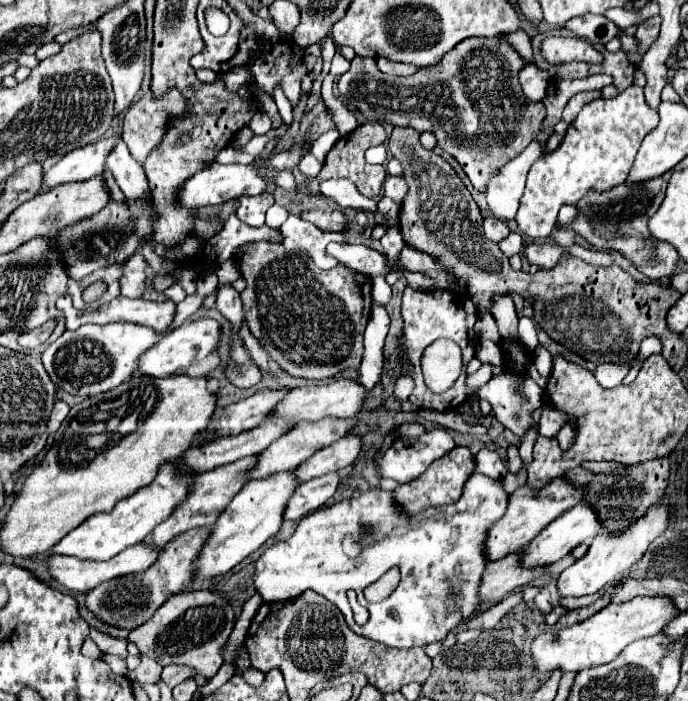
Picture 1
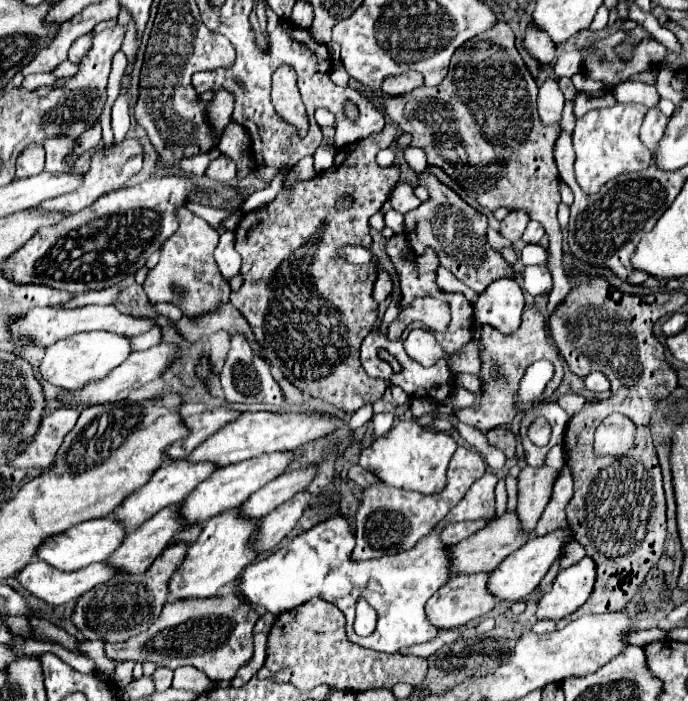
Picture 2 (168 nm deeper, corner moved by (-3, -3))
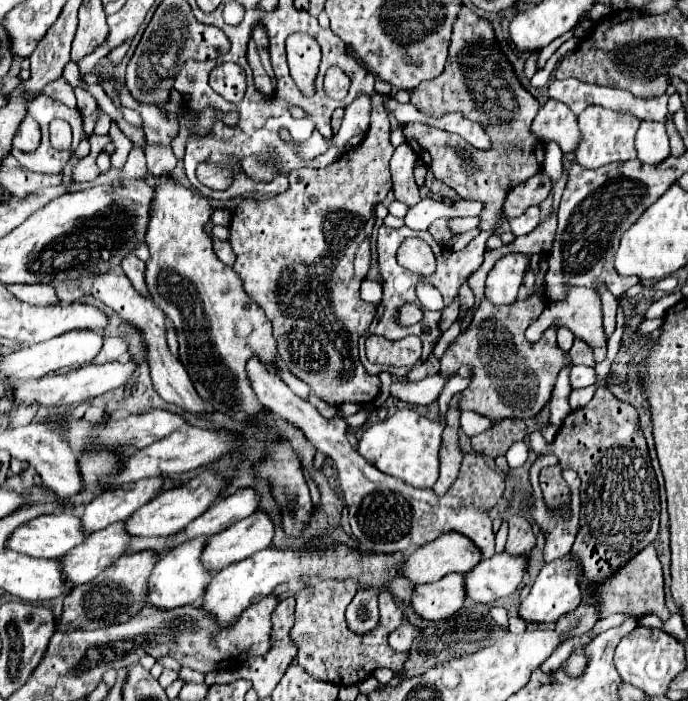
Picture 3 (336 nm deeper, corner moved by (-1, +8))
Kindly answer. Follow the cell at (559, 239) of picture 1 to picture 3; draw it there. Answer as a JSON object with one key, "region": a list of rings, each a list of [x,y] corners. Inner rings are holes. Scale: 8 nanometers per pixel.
{"region":[[[536,173],[534,177],[530,177],[530,181],[524,181],[522,185],[518,185],[518,189],[512,189],[504,201],[504,213],[508,219],[522,215],[530,205],[540,205],[548,193],[552,189],[550,179],[546,177],[546,173]]]}

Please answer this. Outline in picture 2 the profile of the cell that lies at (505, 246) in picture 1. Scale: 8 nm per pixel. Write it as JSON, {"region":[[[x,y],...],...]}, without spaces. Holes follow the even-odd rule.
{"region":[[[488,228],[488,244],[494,248],[494,250],[502,250],[502,248],[512,248],[512,242],[510,240],[504,240],[496,230]]]}

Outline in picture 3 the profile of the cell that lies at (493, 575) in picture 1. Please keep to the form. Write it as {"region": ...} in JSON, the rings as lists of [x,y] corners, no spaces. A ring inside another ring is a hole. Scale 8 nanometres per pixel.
{"region":[[[450,573],[440,581],[414,585],[414,593],[410,597],[410,607],[418,617],[428,621],[440,621],[452,617],[464,603],[464,575]]]}

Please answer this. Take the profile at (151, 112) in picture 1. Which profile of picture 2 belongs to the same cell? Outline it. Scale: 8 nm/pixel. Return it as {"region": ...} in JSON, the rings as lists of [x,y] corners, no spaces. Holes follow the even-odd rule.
{"region":[[[124,140],[120,142],[116,148],[108,148],[106,152],[100,152],[92,158],[92,164],[90,164],[90,170],[84,178],[84,184],[70,192],[70,194],[64,194],[64,196],[58,196],[58,198],[52,198],[52,200],[46,200],[40,204],[40,208],[44,210],[50,210],[50,212],[78,212],[80,208],[86,208],[88,204],[94,204],[100,196],[104,196],[104,192],[112,192],[116,188],[122,188],[134,174],[140,172],[142,168],[142,144],[140,140]]]}

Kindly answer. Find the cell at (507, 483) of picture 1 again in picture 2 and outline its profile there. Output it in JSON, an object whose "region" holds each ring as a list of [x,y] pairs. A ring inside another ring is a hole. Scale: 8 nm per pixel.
{"region":[[[499,480],[499,482],[496,485],[495,500],[496,500],[495,518],[498,518],[498,516],[501,516],[502,514],[504,514],[507,508],[508,496],[507,496],[507,491],[506,491],[504,480]]]}

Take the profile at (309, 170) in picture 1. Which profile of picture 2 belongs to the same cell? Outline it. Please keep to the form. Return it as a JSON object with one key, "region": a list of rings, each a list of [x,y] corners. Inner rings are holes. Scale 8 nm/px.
{"region":[[[324,146],[316,150],[316,172],[328,170],[332,166],[332,162],[334,162],[334,152],[332,150],[328,150]]]}

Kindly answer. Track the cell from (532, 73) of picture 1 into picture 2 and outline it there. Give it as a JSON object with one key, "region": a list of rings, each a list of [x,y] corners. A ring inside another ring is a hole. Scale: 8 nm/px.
{"region":[[[548,78],[538,90],[538,114],[544,124],[560,122],[560,114],[564,108],[564,94],[560,92],[558,80]]]}

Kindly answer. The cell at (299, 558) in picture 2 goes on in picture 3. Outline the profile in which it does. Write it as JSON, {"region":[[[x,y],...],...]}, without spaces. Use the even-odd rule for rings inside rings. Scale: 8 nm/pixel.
{"region":[[[344,545],[324,547],[318,551],[300,551],[300,553],[294,553],[290,549],[282,551],[282,549],[268,547],[264,551],[254,553],[252,557],[248,557],[244,561],[238,561],[226,569],[222,569],[222,573],[214,575],[210,585],[206,587],[200,607],[206,613],[210,613],[222,629],[228,629],[230,625],[234,625],[238,621],[238,617],[244,609],[248,609],[252,603],[258,603],[266,595],[270,595],[276,585],[288,583],[288,581],[308,583],[316,577],[322,577],[322,579],[352,577],[360,585],[366,585],[366,589],[358,589],[356,597],[352,599],[352,603],[346,609],[348,627],[356,633],[366,633],[378,625],[378,593],[380,591],[390,591],[390,593],[398,595],[404,605],[410,605],[410,595],[414,589],[414,585],[400,575],[400,561],[396,561],[392,555],[360,553],[360,551],[354,551]],[[360,607],[366,609],[364,619],[360,619]]]}

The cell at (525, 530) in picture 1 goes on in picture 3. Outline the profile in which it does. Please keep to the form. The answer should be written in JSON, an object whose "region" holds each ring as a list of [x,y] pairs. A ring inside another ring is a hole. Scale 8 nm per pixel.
{"region":[[[444,533],[438,539],[422,545],[414,553],[406,555],[402,561],[400,573],[402,573],[402,577],[410,579],[412,583],[432,583],[432,581],[442,579],[448,573],[468,573],[480,559],[482,559],[482,555],[470,539],[466,539],[460,533]]]}

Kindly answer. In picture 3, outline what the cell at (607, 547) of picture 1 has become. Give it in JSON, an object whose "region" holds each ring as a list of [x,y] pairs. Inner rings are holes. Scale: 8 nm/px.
{"region":[[[574,553],[562,559],[556,559],[552,563],[546,563],[534,581],[530,595],[520,603],[516,611],[518,617],[522,617],[528,623],[556,623],[562,615],[574,611],[582,599],[580,587],[578,587],[580,575],[582,575],[582,563]]]}

